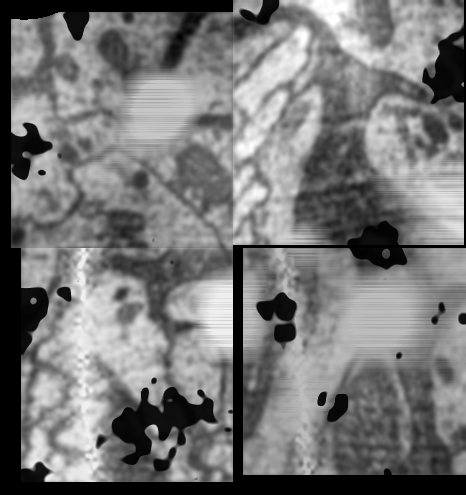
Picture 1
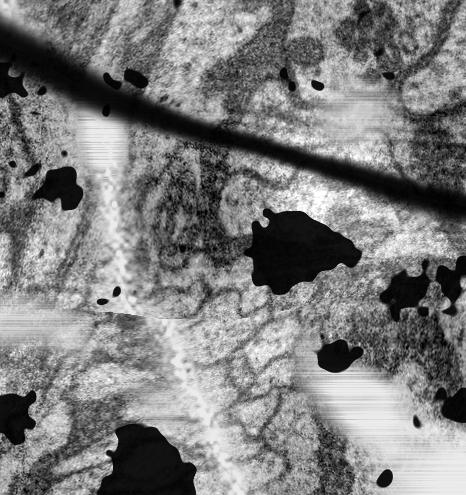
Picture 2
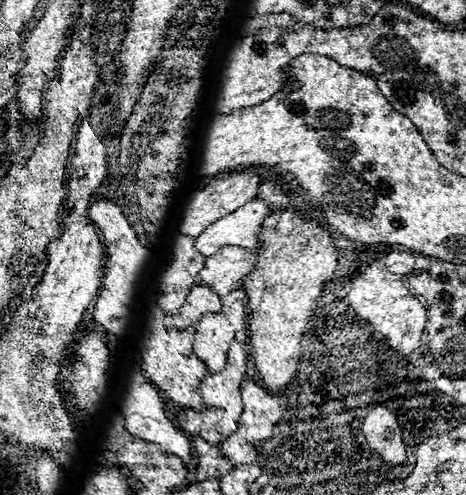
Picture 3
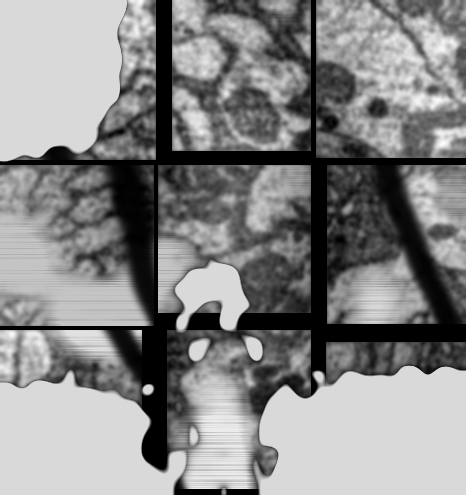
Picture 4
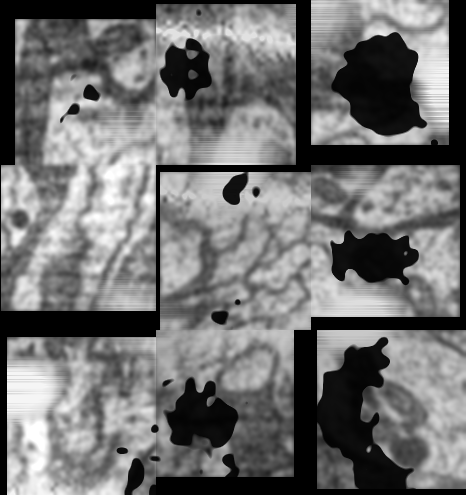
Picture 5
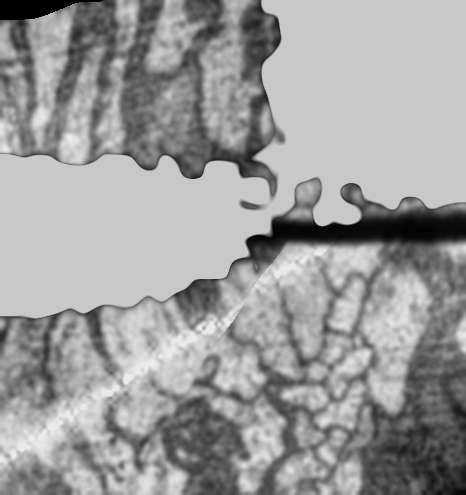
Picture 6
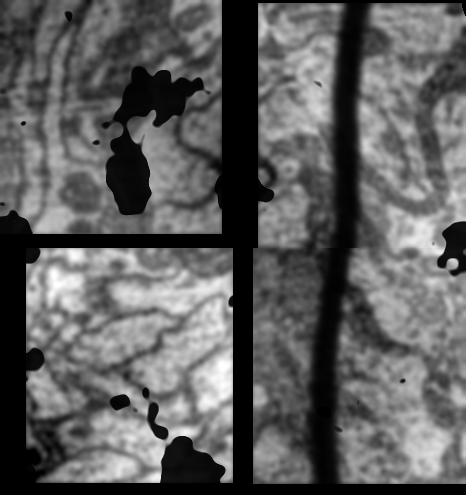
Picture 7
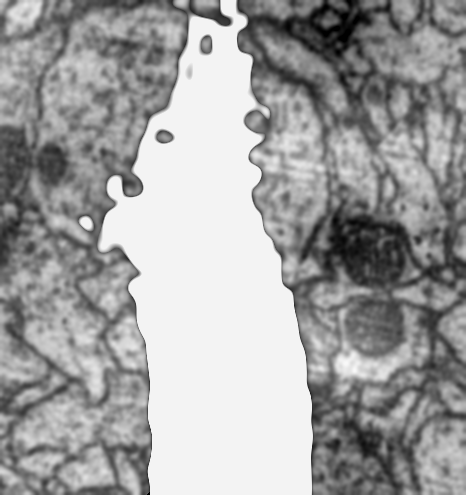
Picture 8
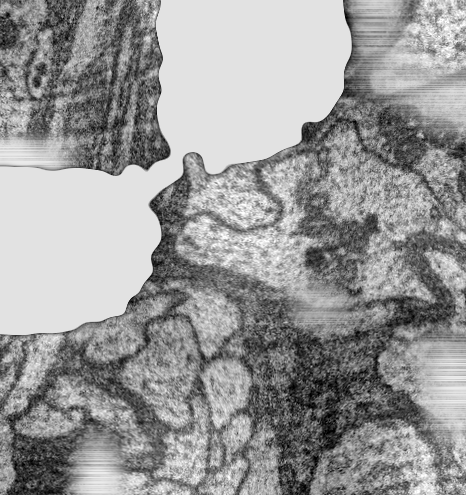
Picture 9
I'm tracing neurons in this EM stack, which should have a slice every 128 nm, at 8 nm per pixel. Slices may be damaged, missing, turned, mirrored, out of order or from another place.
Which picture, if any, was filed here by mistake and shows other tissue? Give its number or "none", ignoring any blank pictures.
8

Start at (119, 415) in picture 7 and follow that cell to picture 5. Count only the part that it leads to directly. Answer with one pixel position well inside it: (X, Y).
(233, 265)

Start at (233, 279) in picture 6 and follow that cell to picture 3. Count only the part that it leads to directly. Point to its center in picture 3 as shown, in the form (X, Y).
(202, 207)

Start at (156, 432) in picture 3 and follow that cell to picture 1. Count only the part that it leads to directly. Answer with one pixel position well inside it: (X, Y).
(115, 319)

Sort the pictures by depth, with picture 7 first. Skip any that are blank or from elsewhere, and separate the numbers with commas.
7, 2, 9, 5, 4, 1, 6, 3

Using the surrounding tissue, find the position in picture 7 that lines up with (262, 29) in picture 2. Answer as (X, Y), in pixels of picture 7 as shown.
(157, 15)

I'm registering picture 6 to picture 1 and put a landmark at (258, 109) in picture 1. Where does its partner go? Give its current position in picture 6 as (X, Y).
(335, 292)

